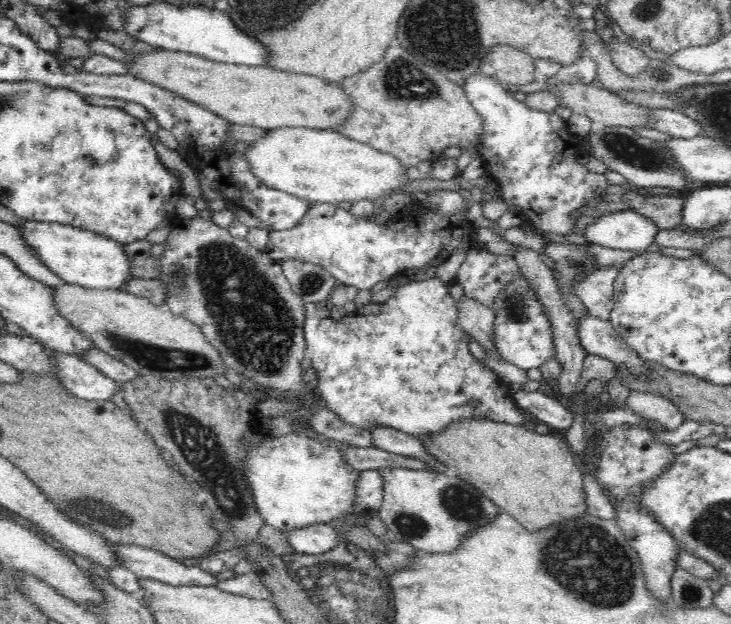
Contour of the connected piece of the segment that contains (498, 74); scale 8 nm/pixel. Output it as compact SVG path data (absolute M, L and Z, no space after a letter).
M508 45L493 46L481 59L479 70L486 76L496 77L506 87L510 84L530 84L538 78L534 59Z

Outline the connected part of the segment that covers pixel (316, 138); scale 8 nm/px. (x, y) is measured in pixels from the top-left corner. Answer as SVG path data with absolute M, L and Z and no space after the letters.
M267 129L264 136L247 143L247 146L246 161L258 180L268 188L315 204L354 203L356 200L373 202L385 195L402 193L400 188L412 182L407 178L406 167L402 167L398 159L330 129Z

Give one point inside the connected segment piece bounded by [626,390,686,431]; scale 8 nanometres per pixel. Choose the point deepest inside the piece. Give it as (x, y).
(663, 411)

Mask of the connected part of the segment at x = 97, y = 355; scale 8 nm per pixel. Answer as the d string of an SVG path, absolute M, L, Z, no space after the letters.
M94 347L88 349L78 357L86 364L97 368L97 370L99 370L104 376L122 384L140 375L136 370L130 368L121 360L118 360Z

